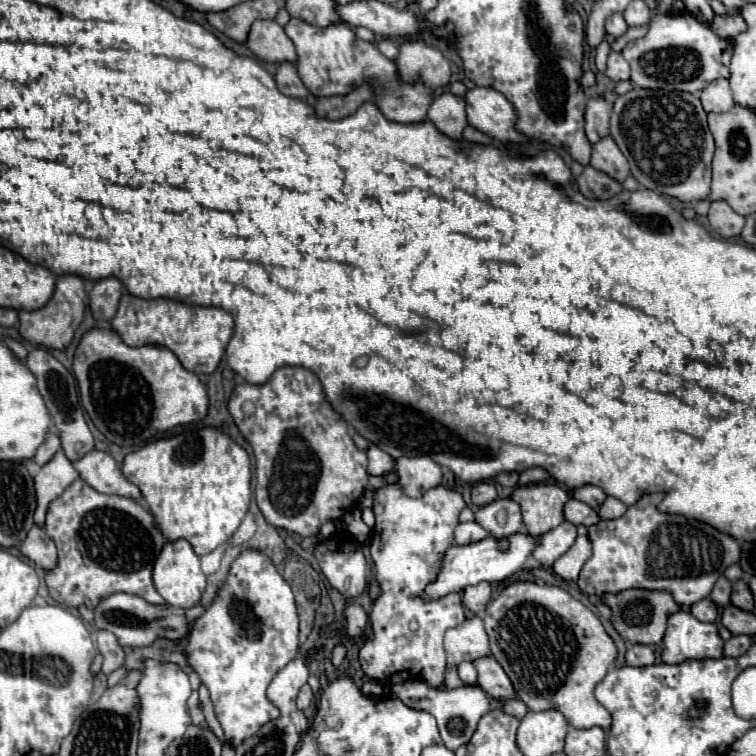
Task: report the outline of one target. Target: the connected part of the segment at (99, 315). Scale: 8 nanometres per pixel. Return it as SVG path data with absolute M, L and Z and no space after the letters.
M107 277L97 281L93 291L89 293L89 307L95 321L111 321L117 313L119 299L123 295L123 285L115 277Z

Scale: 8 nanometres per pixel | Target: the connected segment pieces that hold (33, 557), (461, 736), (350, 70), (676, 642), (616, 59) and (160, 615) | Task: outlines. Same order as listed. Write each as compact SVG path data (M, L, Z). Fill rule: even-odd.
M33 525L27 541L23 541L19 549L29 561L33 561L37 567L43 567L45 571L53 571L57 567L57 547L37 525Z
M407 681L401 685L391 685L387 689L387 693L389 693L389 697L403 701L407 707L411 707L415 711L431 713L437 719L437 727L439 727L445 747L451 751L455 751L461 745L467 745L467 741L471 739L471 735L477 727L477 721L483 717L483 713L487 713L489 701L491 701L479 685L463 685L459 689L441 691L441 689L429 687L425 681Z
M291 19L285 25L285 33L295 43L299 61L295 63L303 85L315 97L347 95L357 85L367 85L373 89L373 103L377 109L395 123L421 123L427 119L427 111L433 103L433 91L421 81L405 83L399 75L397 63L387 59L377 45L357 39L347 23L337 23L331 27L315 27L301 19Z
M681 609L669 617L667 633L663 637L663 663L679 663L685 659L719 659L723 657L725 641L719 635L715 623L703 623L691 615L689 609Z
M611 53L609 55L609 61L607 61L607 71L605 75L611 79L611 81L629 81L631 75L629 75L629 65L627 61L621 57L621 53Z
M113 593L105 597L101 603L93 607L93 613L95 613L95 627L115 633L123 647L145 647L145 645L151 645L157 637L167 637L177 643L189 631L189 621L185 619L181 609L175 609L169 605L157 607L129 593Z

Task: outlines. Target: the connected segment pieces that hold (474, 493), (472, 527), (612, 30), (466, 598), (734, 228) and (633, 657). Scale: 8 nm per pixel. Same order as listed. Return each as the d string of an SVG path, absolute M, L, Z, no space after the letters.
M481 481L481 483L477 483L475 487L473 487L471 491L471 499L475 505L487 505L487 503L491 503L491 501L495 501L497 499L497 489L495 489L495 485L491 483L491 481Z
M467 521L467 523L459 523L455 529L455 543L457 545L469 545L475 541L481 541L489 535L489 531L485 527L481 527L477 521Z
M613 13L613 15L605 21L605 31L607 31L609 35L613 35L613 37L623 35L623 33L627 31L627 23L625 23L623 15L621 15L621 13Z
M479 583L473 587L467 587L463 591L463 605L473 611L475 615L483 615L487 603L491 601L491 587L489 583Z
M713 201L707 219L709 219L711 229L715 233L719 233L723 239L737 237L743 229L743 223L745 223L745 219L739 217L725 201Z
M631 645L625 653L625 661L627 661L627 665L633 665L633 667L653 665L655 663L655 651L649 645Z

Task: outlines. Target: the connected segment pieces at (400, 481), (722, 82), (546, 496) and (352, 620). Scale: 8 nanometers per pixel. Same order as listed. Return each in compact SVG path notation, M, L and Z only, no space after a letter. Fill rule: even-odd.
M427 455L421 457L399 457L393 461L397 485L409 497L421 497L427 489L441 483L441 467Z
M717 79L713 83L709 83L703 91L701 91L701 103L705 113L725 113L729 111L735 101L731 97L731 89L727 85L727 79Z
M557 483L517 487L511 495L511 499L521 505L523 523L525 523L527 533L535 537L551 531L553 527L565 521L563 507L567 505L571 497L573 497L571 491L563 489Z
M349 603L345 607L345 619L347 619L345 633L349 637L361 637L363 631L365 631L365 627L367 627L367 613L363 611L363 607Z

